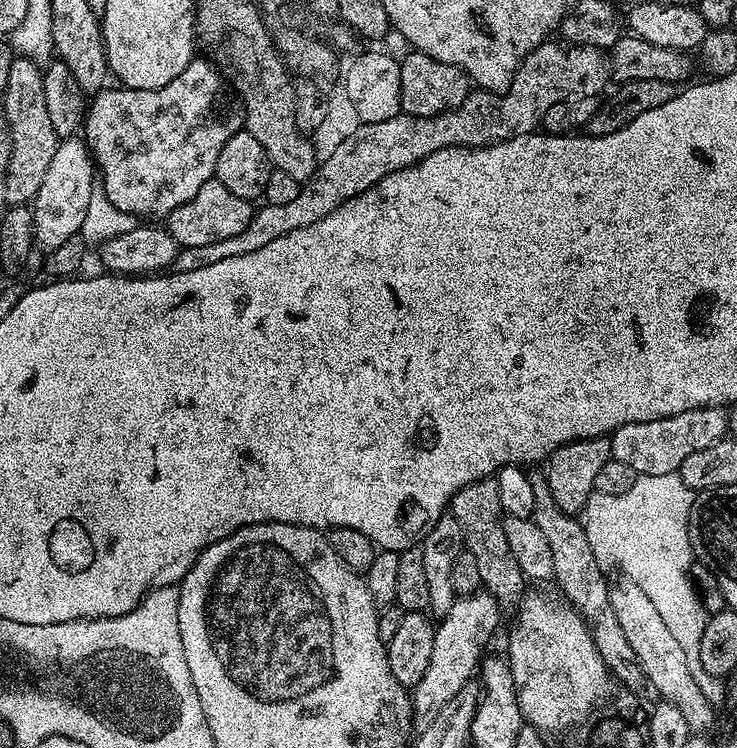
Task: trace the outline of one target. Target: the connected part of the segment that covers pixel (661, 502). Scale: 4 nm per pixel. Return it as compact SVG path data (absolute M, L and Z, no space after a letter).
M677 473L637 476L626 494L593 492L584 507L582 523L594 554L607 563L609 560L617 564L627 579L642 586L658 614L662 614L667 628L674 633L674 639L686 650L690 670L699 673L706 613L690 575L694 557L688 527L693 499L692 488Z

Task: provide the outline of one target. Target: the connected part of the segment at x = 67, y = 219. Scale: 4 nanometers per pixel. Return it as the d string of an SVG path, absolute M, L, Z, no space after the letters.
M79 135L69 136L57 143L54 158L50 162L45 176L42 177L42 186L38 186L35 197L30 204L36 227L36 244L39 247L44 247L45 253L52 252L58 246L62 246L62 242L66 242L66 238L79 233L82 218L86 218L86 206L90 206L90 194L94 187L92 172L94 173L92 153L89 152L87 143Z

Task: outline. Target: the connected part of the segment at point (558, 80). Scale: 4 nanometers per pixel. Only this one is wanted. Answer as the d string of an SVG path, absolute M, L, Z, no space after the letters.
M545 42L539 44L535 50L520 63L520 69L512 79L512 85L504 93L473 90L468 93L466 102L449 112L437 116L406 116L398 115L386 118L386 122L361 124L350 138L346 138L338 150L330 158L319 161L314 175L301 187L298 198L286 202L286 206L274 206L264 202L253 211L250 226L242 230L242 234L234 234L234 238L224 238L222 242L210 242L210 246L190 246L181 248L176 256L175 271L198 270L201 266L211 266L214 262L222 262L222 258L234 258L238 254L250 254L250 250L258 250L274 242L274 238L282 238L282 234L290 234L290 230L298 230L302 226L310 226L310 222L318 222L326 218L342 202L354 198L359 192L365 192L382 178L394 174L403 168L409 168L443 148L484 148L488 144L497 144L515 136L525 136L528 132L537 131L544 123L546 110L558 102L570 98L599 97L600 91L610 84L610 60L599 48L591 48L585 44L565 46L563 43L552 44Z

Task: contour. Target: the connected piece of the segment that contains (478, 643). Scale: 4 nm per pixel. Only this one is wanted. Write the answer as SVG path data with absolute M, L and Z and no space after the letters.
M481 590L457 598L446 615L439 617L434 634L434 650L430 654L430 666L422 674L422 682L411 689L412 718L417 729L423 730L438 718L442 706L450 702L456 693L477 675L485 659L484 647L492 640L500 624L502 609L487 590Z

